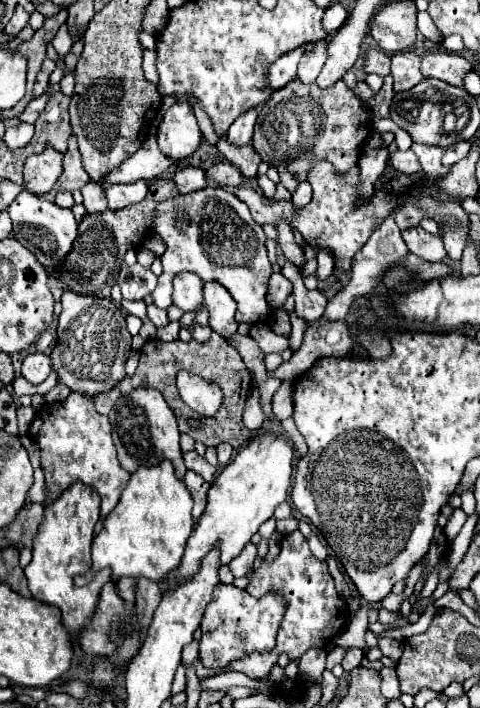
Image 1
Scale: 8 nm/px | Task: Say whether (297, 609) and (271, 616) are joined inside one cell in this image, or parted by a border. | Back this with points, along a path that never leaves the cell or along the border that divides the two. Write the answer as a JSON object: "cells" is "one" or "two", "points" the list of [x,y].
{"cells":"two","points":[[253,651],[272,651],[275,648],[277,633],[286,615],[287,604],[282,594],[276,591],[256,598],[249,595],[245,590]]}

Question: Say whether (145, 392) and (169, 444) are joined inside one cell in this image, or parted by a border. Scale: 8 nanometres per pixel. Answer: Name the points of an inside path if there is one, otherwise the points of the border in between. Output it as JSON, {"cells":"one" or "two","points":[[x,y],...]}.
{"cells":"one","points":[[162,438]]}

